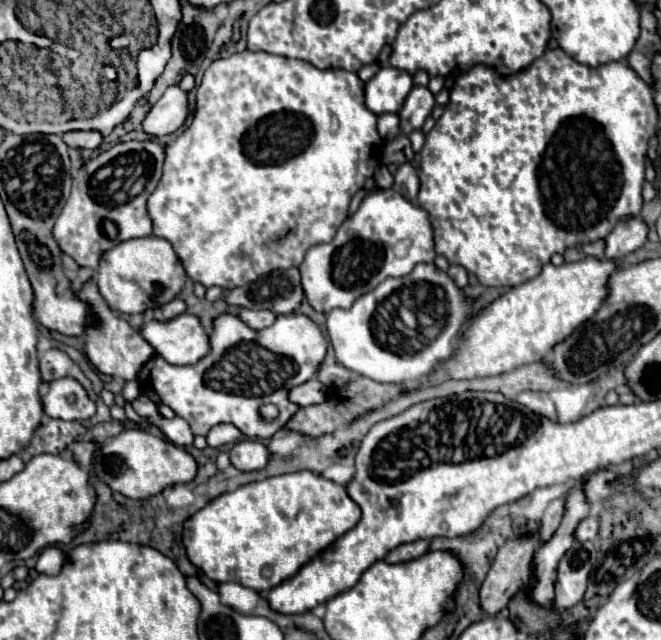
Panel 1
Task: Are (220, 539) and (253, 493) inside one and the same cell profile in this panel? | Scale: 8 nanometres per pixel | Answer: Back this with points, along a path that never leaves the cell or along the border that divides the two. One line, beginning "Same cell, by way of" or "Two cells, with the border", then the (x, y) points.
Same cell, by way of (230, 522), (234, 504)

